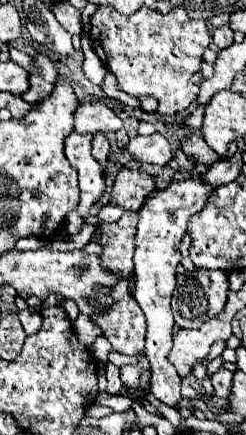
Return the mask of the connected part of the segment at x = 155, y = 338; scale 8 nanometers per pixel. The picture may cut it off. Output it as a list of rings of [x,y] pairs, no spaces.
[[[190,176],[186,180],[178,180],[168,184],[164,190],[158,190],[156,196],[148,198],[142,210],[138,212],[138,234],[136,234],[136,254],[134,254],[134,276],[136,276],[136,286],[134,286],[134,298],[140,304],[146,322],[148,322],[148,332],[146,332],[146,348],[144,356],[150,362],[152,368],[152,388],[150,392],[164,402],[166,406],[176,406],[182,400],[180,394],[180,376],[168,364],[166,356],[172,348],[172,328],[174,328],[174,318],[170,310],[170,298],[176,288],[176,266],[182,258],[180,254],[180,240],[186,234],[186,224],[188,218],[196,212],[200,212],[212,194],[214,186],[206,184],[202,176]]]

